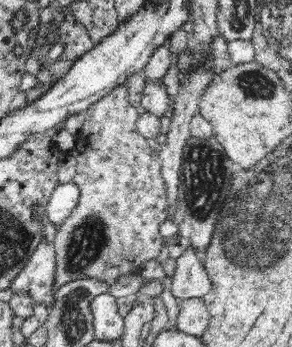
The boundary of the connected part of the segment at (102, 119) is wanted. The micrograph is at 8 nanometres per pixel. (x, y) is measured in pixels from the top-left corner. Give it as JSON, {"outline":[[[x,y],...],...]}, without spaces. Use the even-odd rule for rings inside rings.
{"outline":[[[122,83],[122,85],[114,87],[112,91],[108,91],[104,97],[98,99],[94,105],[91,105],[91,107],[83,113],[85,120],[79,133],[76,135],[74,147],[77,164],[72,180],[80,190],[80,197],[78,203],[76,203],[76,207],[74,207],[72,213],[68,216],[68,219],[64,220],[62,225],[57,226],[56,235],[54,235],[52,241],[56,255],[53,295],[55,295],[60,287],[64,287],[64,285],[68,285],[68,283],[72,283],[72,281],[80,281],[80,279],[96,279],[97,281],[106,283],[108,286],[114,285],[114,283],[118,283],[120,279],[124,279],[124,277],[128,277],[130,274],[139,273],[147,262],[151,259],[155,259],[161,253],[164,237],[160,234],[160,225],[168,219],[169,199],[165,181],[161,174],[161,159],[158,157],[157,151],[150,148],[148,140],[137,132],[136,122],[140,117],[141,111],[141,109],[134,107],[130,103],[127,85]]]}

